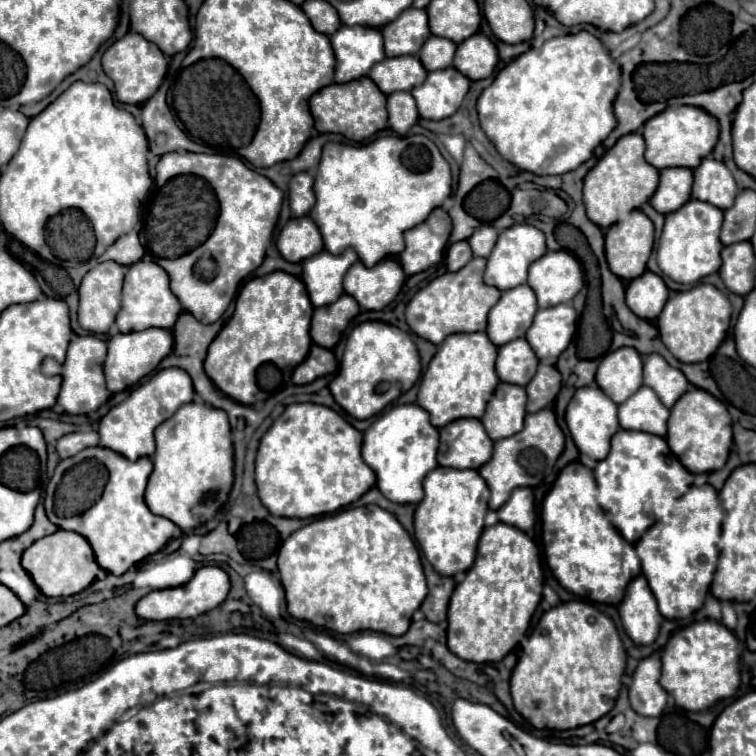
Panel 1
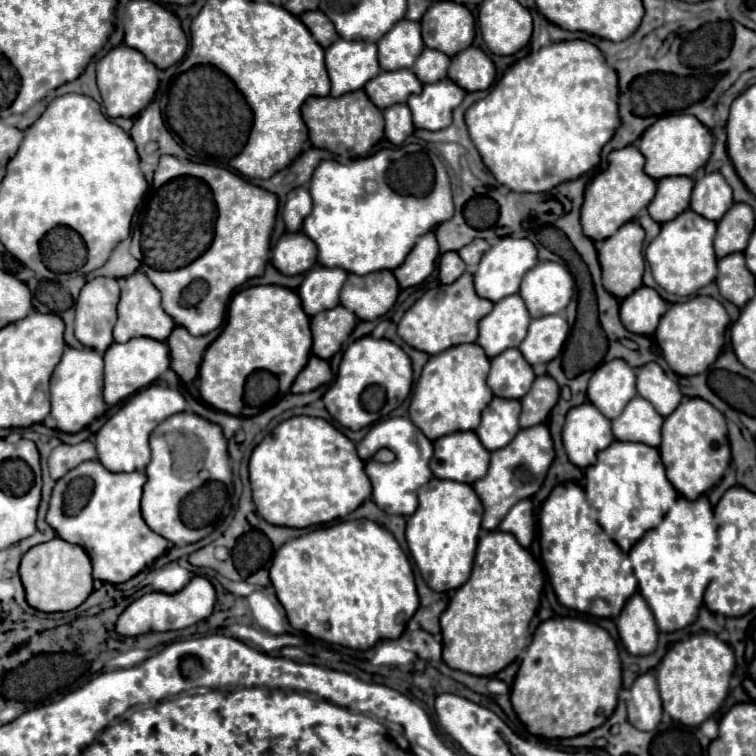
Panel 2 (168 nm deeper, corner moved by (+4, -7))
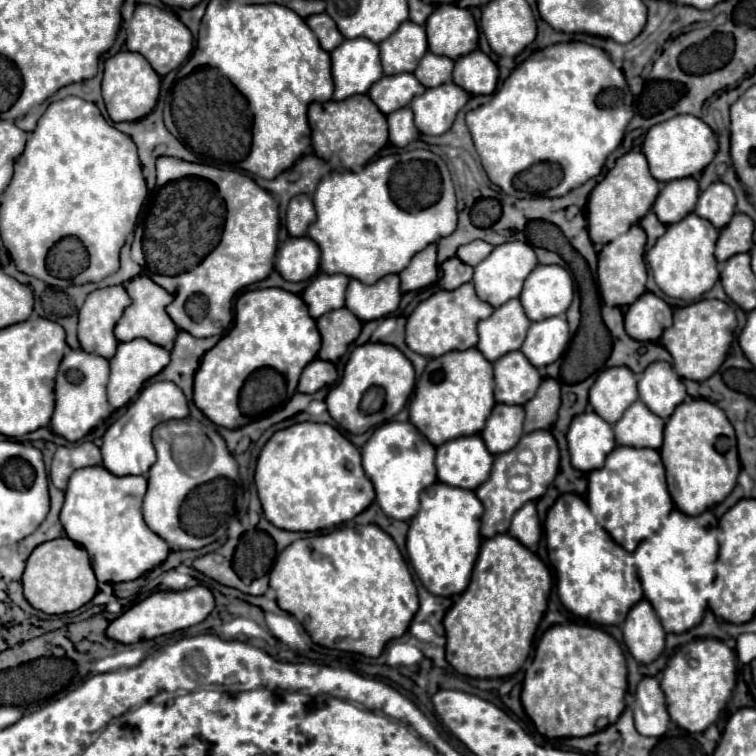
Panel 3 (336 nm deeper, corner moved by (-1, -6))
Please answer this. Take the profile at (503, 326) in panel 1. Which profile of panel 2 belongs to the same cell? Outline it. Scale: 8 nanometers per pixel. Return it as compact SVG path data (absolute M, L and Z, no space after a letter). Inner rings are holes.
M519 294L499 300L495 308L479 322L481 348L489 358L501 354L505 348L517 348L525 338L531 316Z

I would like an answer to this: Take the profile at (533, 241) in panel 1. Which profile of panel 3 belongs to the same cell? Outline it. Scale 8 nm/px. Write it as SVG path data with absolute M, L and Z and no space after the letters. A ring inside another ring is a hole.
M510 241L504 245L498 245L492 249L492 253L474 267L474 287L476 287L476 295L490 303L492 307L500 307L502 303L506 303L508 299L514 299L520 295L522 291L522 283L524 279L530 275L530 271L538 265L536 261L536 253L528 243L522 241Z

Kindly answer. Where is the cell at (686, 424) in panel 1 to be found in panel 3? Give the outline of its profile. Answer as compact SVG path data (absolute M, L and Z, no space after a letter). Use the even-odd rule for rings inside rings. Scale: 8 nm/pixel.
M686 399L680 403L664 425L664 445L660 451L666 467L666 483L670 497L678 511L684 515L700 515L706 509L722 503L732 489L740 473L740 461L736 453L734 427L724 411L708 399Z

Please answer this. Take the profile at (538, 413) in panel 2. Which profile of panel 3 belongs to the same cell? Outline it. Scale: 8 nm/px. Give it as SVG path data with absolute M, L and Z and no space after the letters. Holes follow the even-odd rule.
M544 379L538 387L538 395L524 405L526 419L524 419L524 433L532 433L538 429L550 429L556 421L560 407L560 383L556 379Z

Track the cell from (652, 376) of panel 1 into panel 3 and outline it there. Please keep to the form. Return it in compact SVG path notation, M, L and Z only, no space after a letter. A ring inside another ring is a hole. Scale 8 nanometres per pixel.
M652 363L646 367L638 381L640 401L664 421L672 415L674 407L686 399L686 387L668 363Z

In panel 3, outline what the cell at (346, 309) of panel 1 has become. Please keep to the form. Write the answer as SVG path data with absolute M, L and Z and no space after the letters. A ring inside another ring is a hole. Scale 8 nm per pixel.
M346 307L322 315L320 319L316 319L316 323L322 335L318 359L326 359L330 363L336 363L348 351L362 329L360 319L354 317Z

